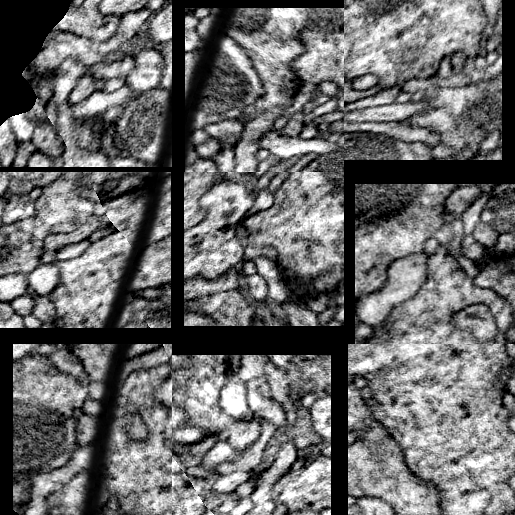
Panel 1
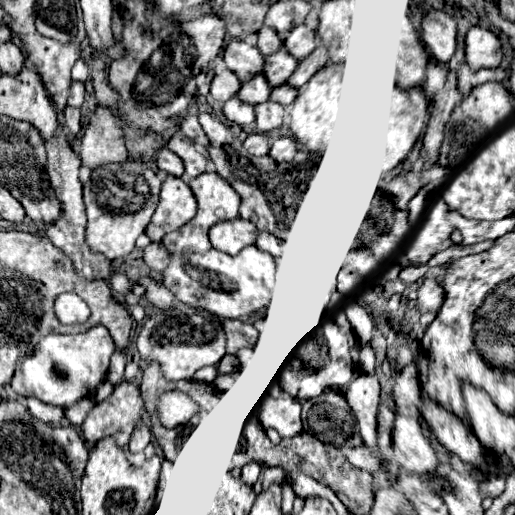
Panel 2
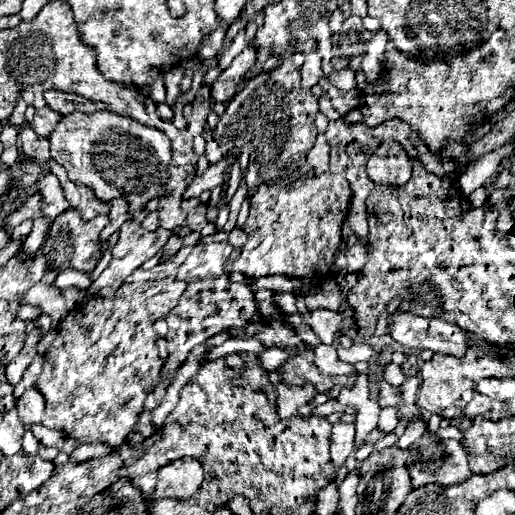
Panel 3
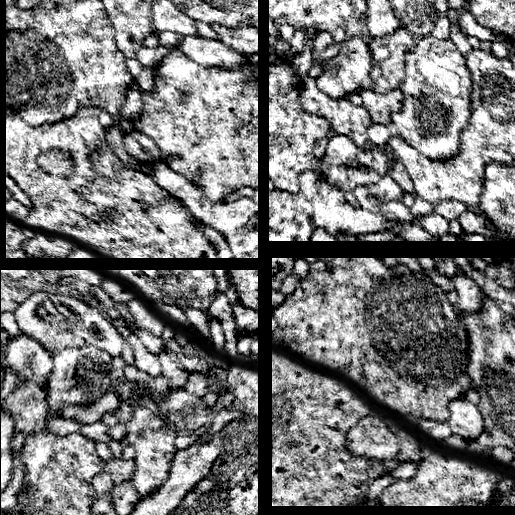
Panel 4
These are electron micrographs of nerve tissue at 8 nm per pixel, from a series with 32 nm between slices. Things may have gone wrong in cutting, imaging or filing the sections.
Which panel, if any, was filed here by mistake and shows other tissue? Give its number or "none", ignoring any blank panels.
2

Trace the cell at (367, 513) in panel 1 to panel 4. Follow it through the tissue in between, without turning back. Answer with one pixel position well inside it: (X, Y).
(124, 497)

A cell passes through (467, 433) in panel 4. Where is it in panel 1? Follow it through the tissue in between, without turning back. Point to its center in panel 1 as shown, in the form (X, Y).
(460, 200)

